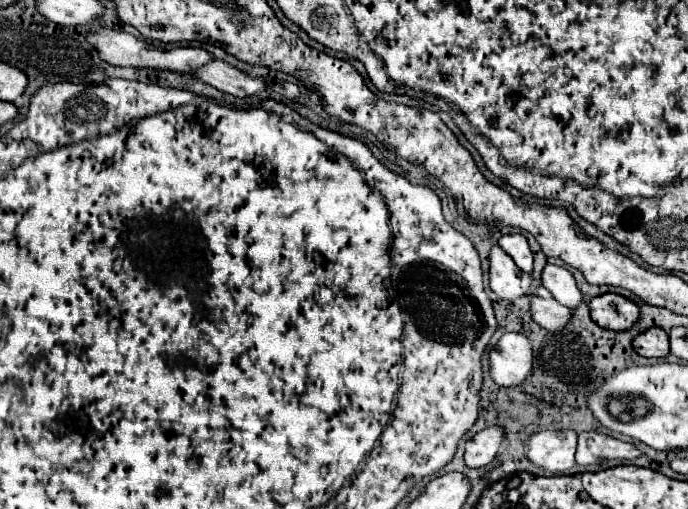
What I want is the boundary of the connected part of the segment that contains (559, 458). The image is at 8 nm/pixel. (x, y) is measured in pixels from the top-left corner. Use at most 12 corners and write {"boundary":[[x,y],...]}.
{"boundary":[[541,430],[529,460],[553,474],[575,466],[577,432]]}

